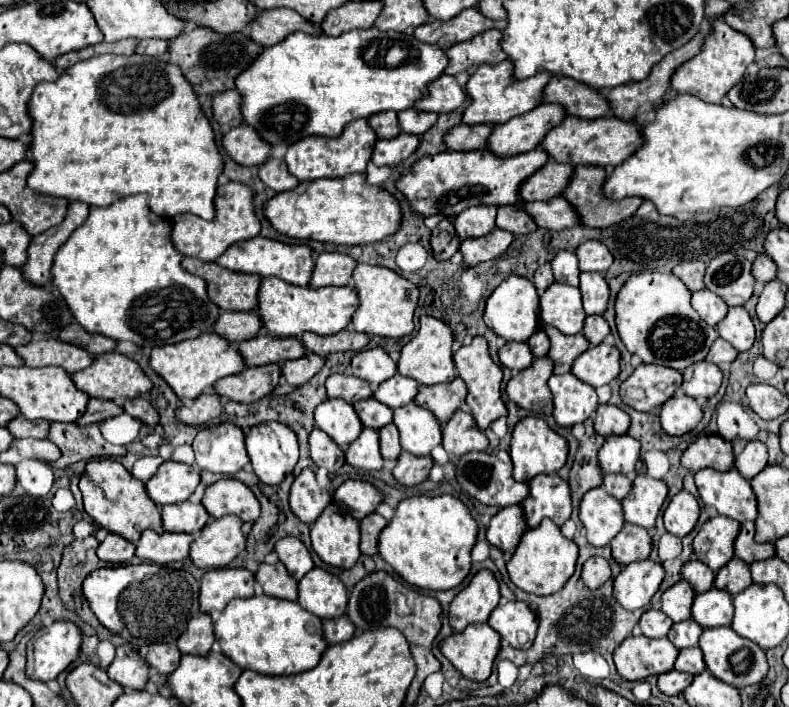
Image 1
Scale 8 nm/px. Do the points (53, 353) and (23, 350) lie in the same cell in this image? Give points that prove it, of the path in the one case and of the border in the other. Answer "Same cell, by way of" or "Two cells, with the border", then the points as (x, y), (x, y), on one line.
Same cell, by way of (46, 346)

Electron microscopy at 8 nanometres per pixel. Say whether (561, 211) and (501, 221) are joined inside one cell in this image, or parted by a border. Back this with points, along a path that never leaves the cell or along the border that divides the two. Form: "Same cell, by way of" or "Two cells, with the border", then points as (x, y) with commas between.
Two cells, with the border (525, 202), (522, 207), (525, 209), (525, 212), (529, 213), (529, 216), (533, 217), (533, 220), (536, 221), (539, 228)

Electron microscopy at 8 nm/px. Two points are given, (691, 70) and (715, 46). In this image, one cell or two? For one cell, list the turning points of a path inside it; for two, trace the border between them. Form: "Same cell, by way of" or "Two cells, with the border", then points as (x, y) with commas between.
Same cell, by way of (701, 69), (708, 57)

